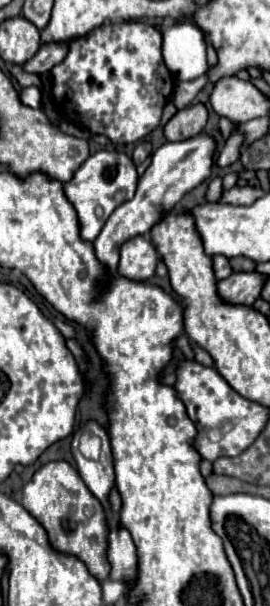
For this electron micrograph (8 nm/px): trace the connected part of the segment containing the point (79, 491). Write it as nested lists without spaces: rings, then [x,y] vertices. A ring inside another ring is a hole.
[[[52,461],[38,469],[24,485],[22,507],[48,531],[50,543],[62,553],[76,555],[100,581],[106,581],[110,565],[106,561],[106,517],[102,505],[88,491],[78,471],[66,461]]]

